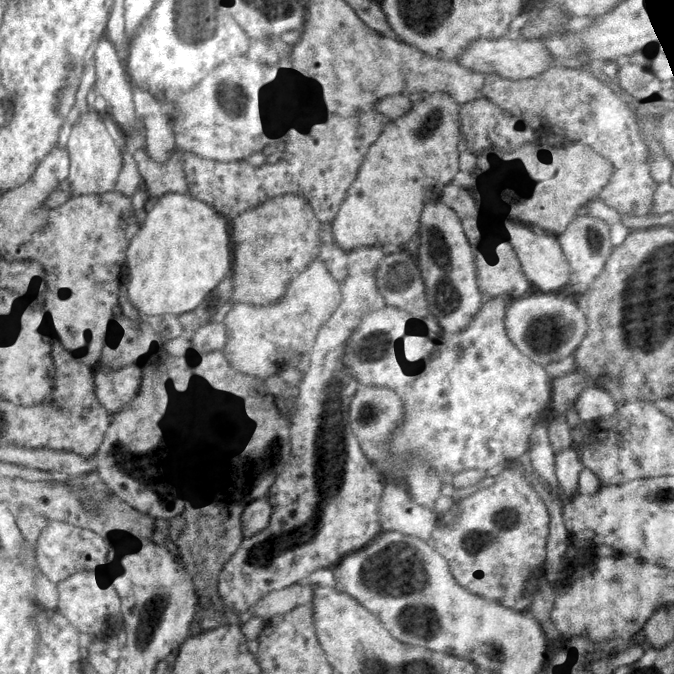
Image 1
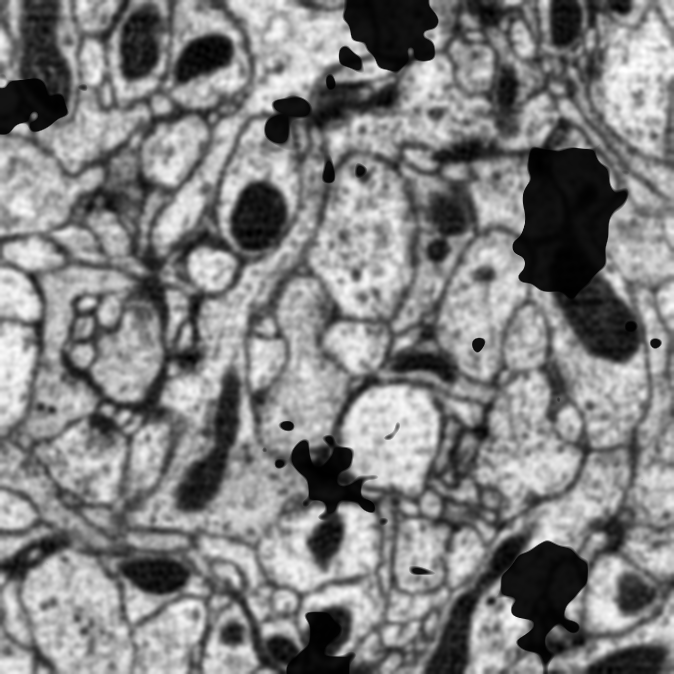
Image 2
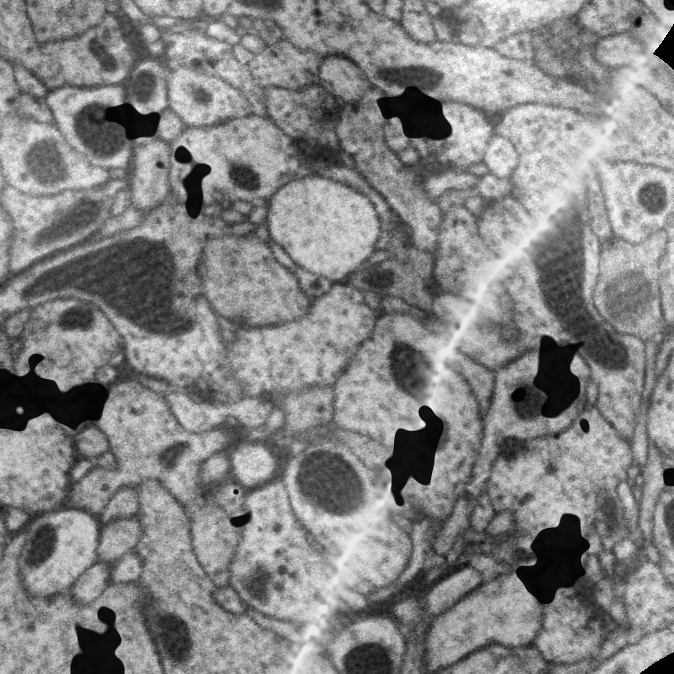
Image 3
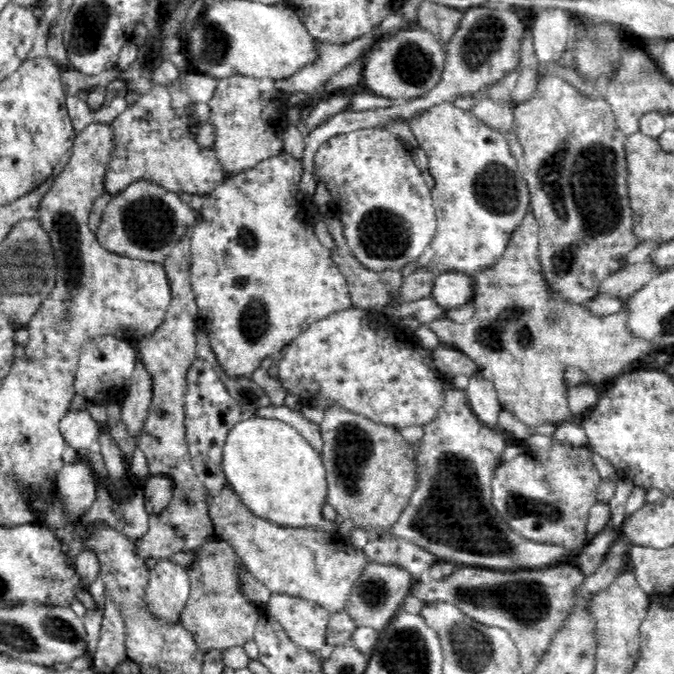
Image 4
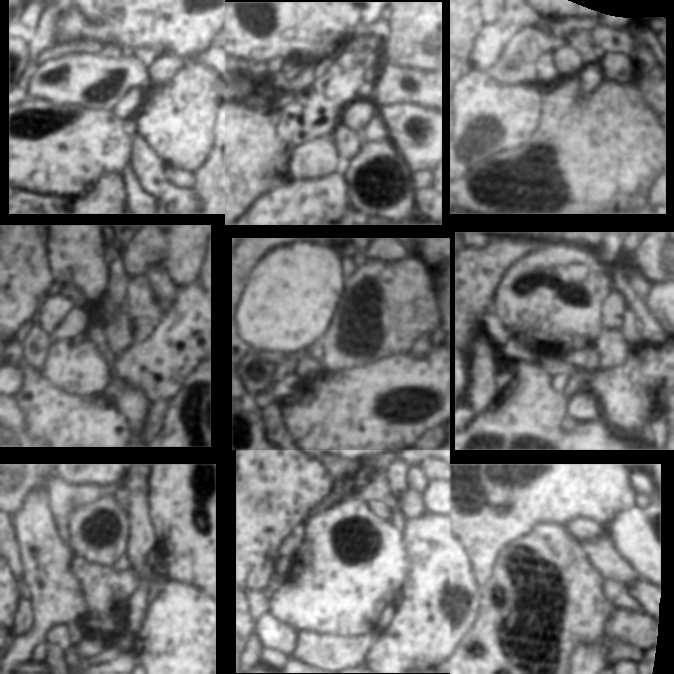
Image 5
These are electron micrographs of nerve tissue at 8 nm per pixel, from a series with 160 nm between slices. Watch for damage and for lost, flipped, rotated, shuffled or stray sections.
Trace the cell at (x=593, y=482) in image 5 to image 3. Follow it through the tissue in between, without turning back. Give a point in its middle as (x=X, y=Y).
(x=148, y=440)

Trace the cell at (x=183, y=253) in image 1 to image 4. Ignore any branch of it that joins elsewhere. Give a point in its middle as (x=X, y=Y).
(x=279, y=478)

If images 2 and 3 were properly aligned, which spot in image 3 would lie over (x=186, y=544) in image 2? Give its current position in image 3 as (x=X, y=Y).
(x=107, y=224)

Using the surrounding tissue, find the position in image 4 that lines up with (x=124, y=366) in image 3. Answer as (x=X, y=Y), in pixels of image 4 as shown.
(x=502, y=443)

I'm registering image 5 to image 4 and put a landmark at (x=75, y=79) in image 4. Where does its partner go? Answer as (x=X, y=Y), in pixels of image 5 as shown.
(x=6, y=656)

